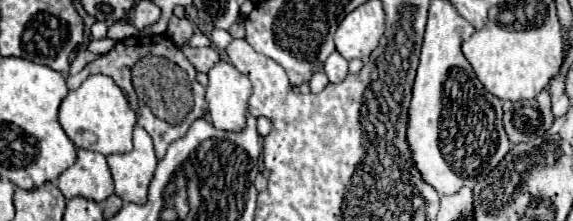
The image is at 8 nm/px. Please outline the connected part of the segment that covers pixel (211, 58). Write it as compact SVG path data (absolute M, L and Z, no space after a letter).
M181 47L183 49L183 53L185 53L185 57L193 63L193 67L197 69L197 71L203 71L203 73L207 73L221 57L219 57L219 53L213 49L213 47L203 47L203 49L195 49L195 47Z

